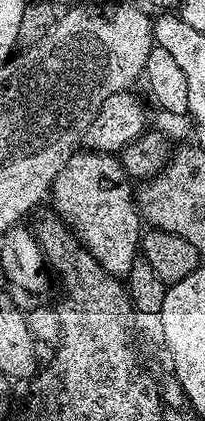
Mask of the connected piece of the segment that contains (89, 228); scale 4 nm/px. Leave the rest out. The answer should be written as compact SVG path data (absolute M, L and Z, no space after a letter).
M87 149L86 154L82 153L73 154L50 185L49 197L52 202L54 198L53 213L74 231L104 272L119 280L129 279L132 264L140 258L144 233L144 223L136 205L135 187L124 172L121 157L91 149Z

